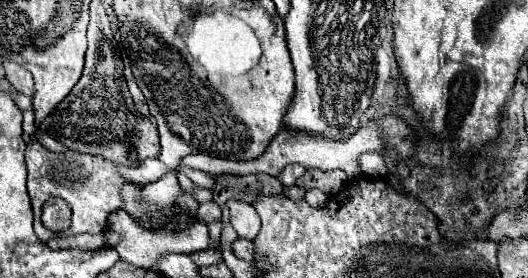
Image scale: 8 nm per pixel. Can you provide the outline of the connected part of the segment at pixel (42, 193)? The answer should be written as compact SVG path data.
M39 141L27 143L25 151L27 161L27 189L33 203L33 215L35 215L35 233L45 243L53 237L49 229L41 223L41 207L47 199L63 197L73 207L73 223L65 231L65 235L79 235L79 233L103 233L107 229L107 217L123 209L123 197L119 193L119 187L125 183L125 179L117 173L115 165L107 159L101 159L99 155L83 155L79 151L67 151L67 153L55 153L45 149Z

